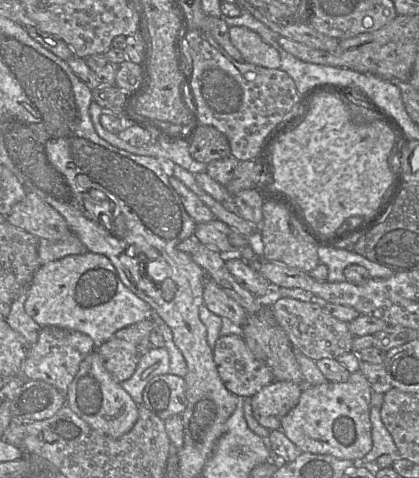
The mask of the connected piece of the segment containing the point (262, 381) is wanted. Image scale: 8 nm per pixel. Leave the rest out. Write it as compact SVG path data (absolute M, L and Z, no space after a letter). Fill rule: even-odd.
M220 335L212 352L221 380L236 396L252 397L274 381L270 369L256 358L242 336Z

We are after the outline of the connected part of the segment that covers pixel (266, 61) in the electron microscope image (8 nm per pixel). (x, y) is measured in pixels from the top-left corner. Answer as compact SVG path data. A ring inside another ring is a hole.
M231 26L229 36L246 63L271 69L280 68L279 52L266 43L255 31L245 26Z

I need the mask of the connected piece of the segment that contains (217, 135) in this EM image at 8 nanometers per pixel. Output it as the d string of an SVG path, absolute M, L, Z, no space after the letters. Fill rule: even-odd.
M202 124L189 141L189 153L193 159L205 164L231 155L226 136L215 127Z

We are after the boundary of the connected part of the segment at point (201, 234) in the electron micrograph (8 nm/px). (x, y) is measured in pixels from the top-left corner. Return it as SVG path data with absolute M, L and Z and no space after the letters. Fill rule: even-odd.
M217 219L196 223L193 235L201 243L219 252L239 251L240 248L249 245L247 237Z

